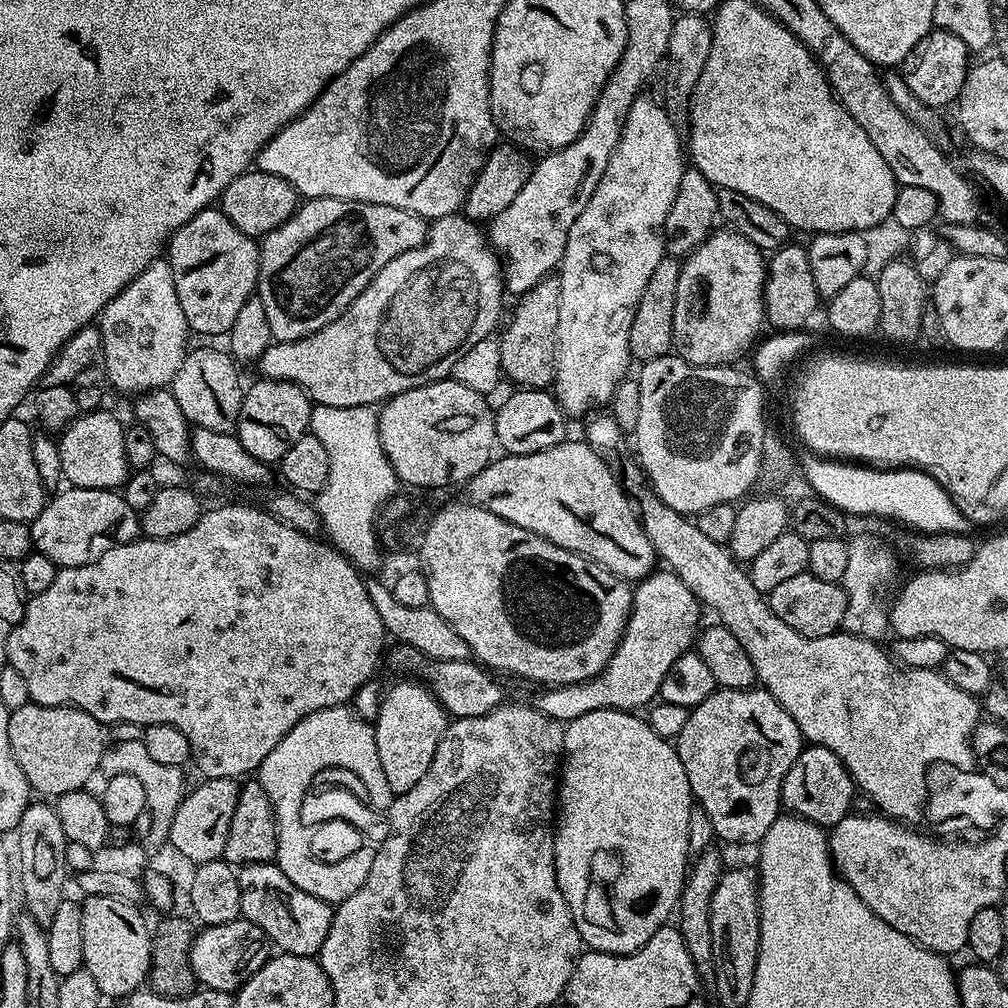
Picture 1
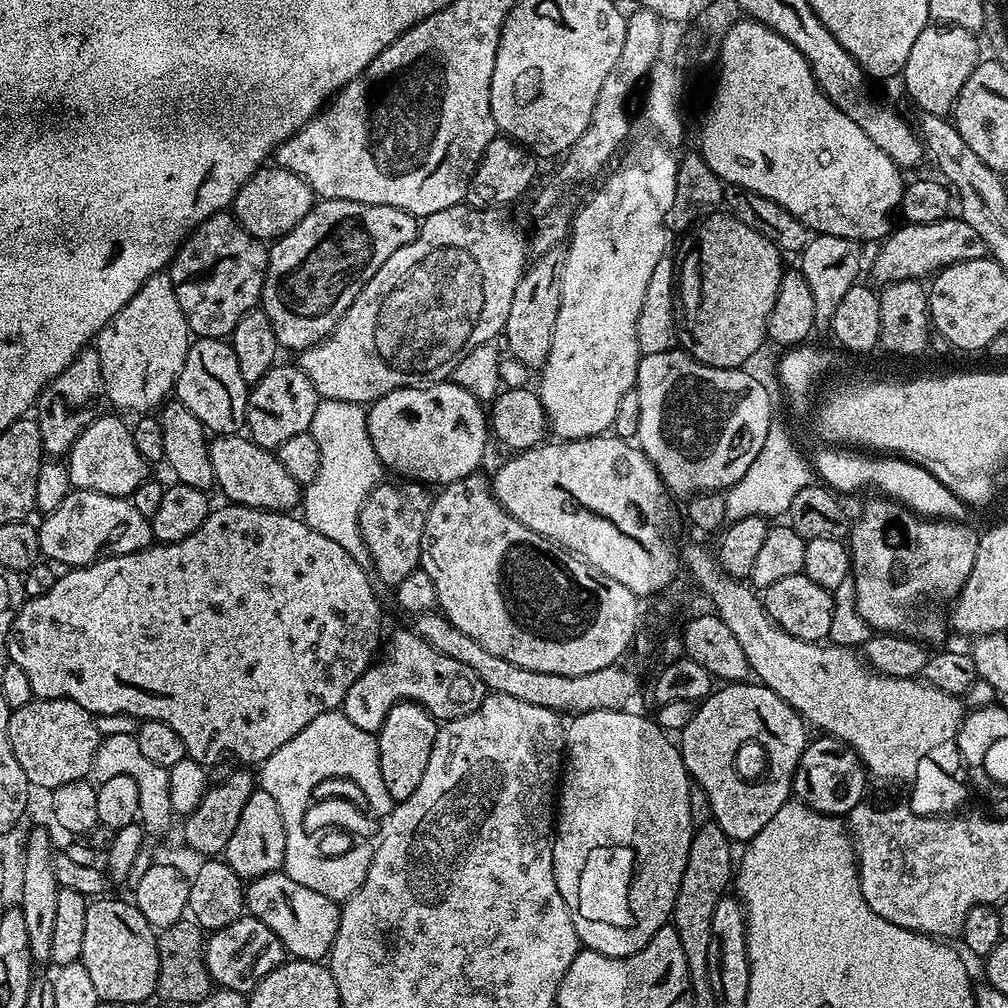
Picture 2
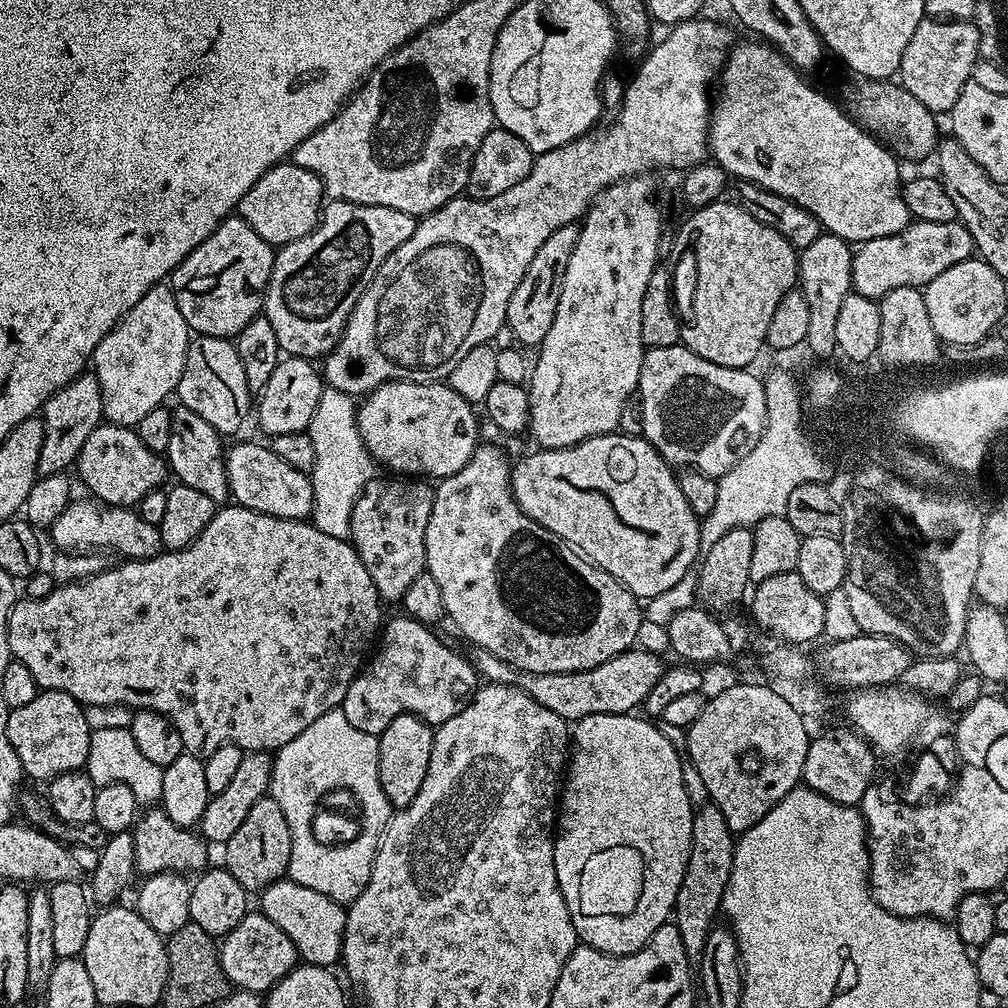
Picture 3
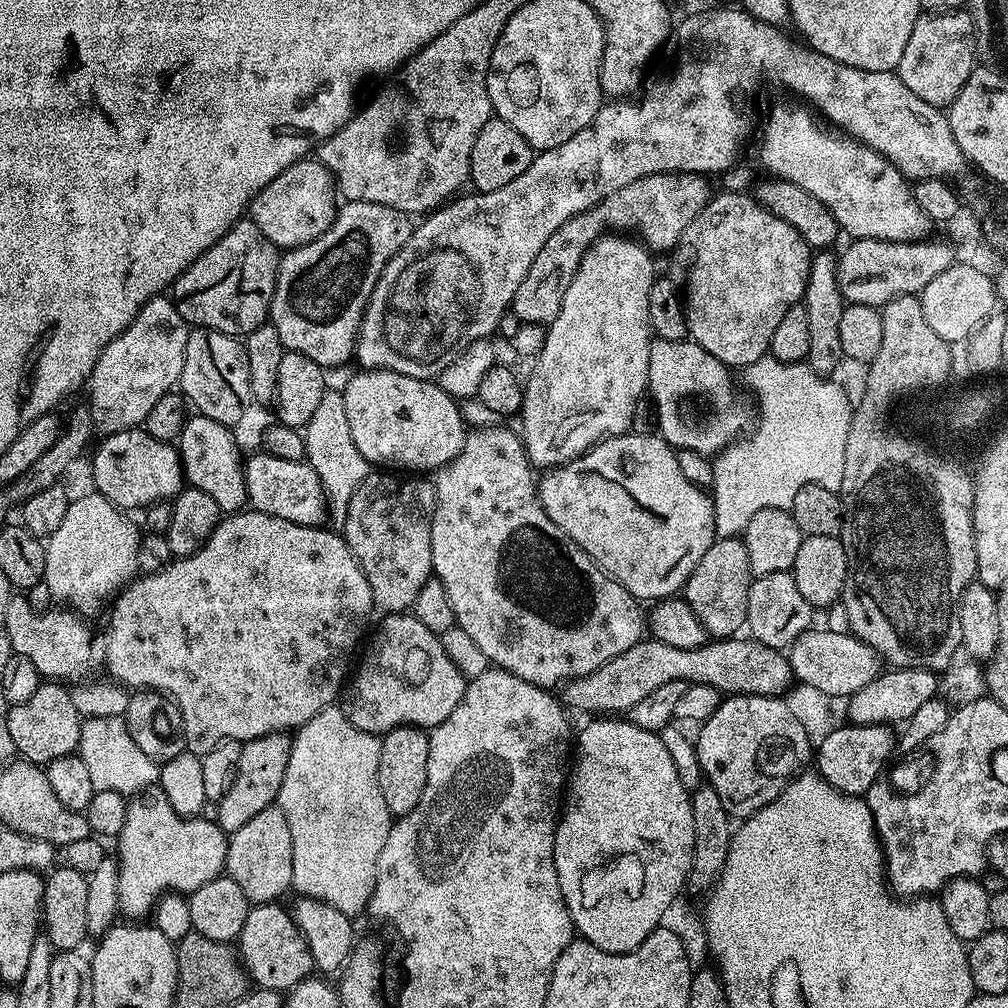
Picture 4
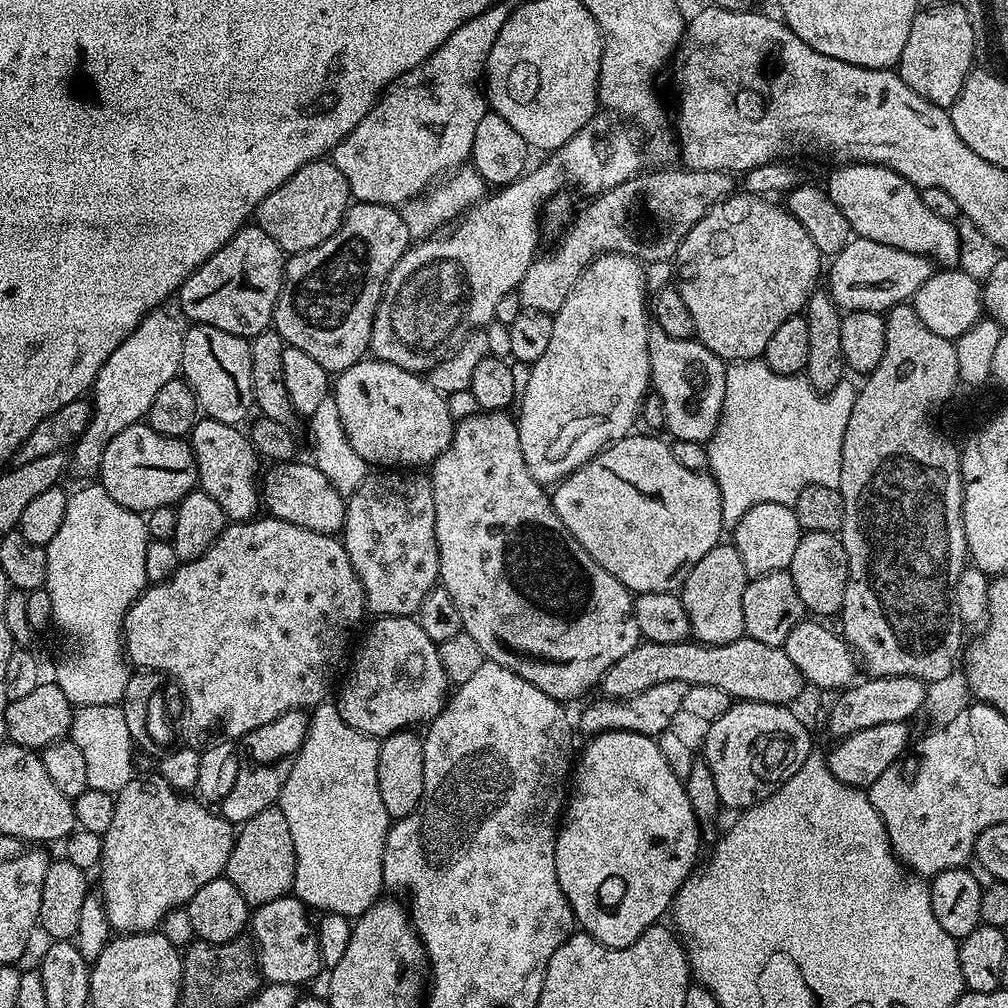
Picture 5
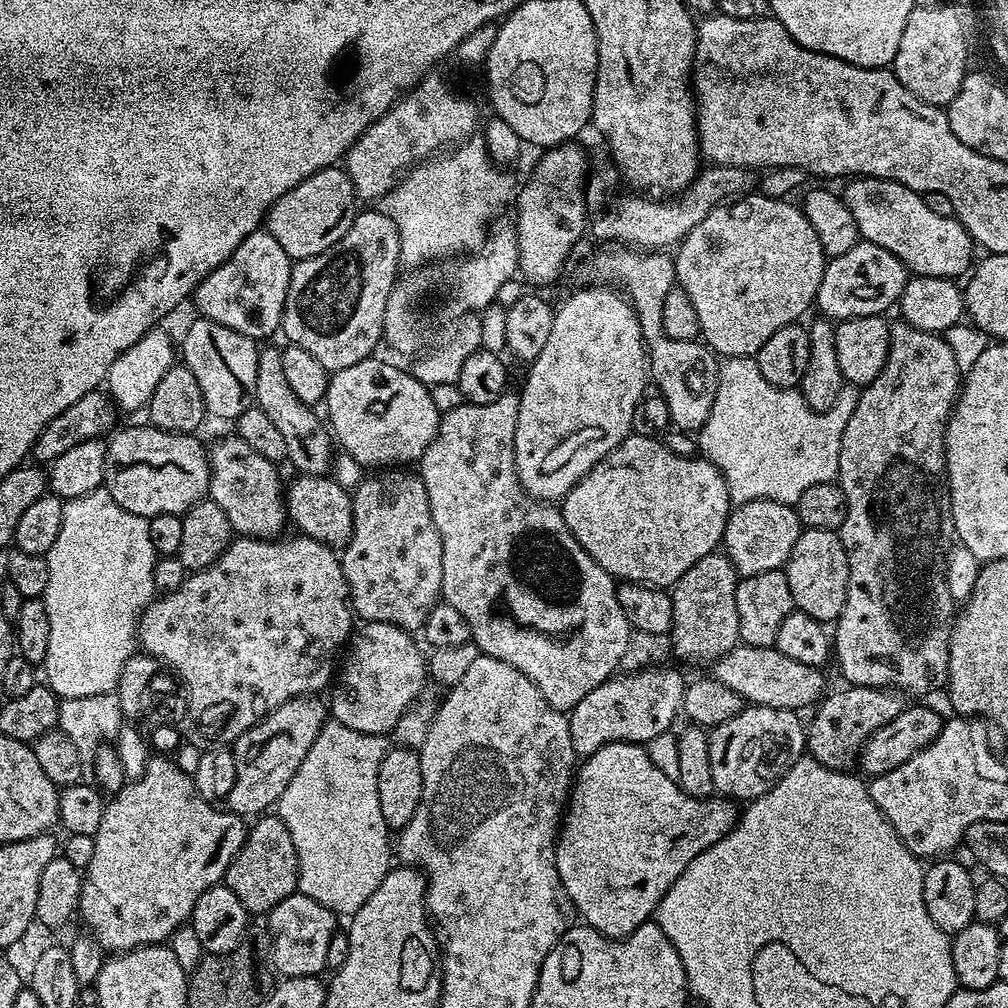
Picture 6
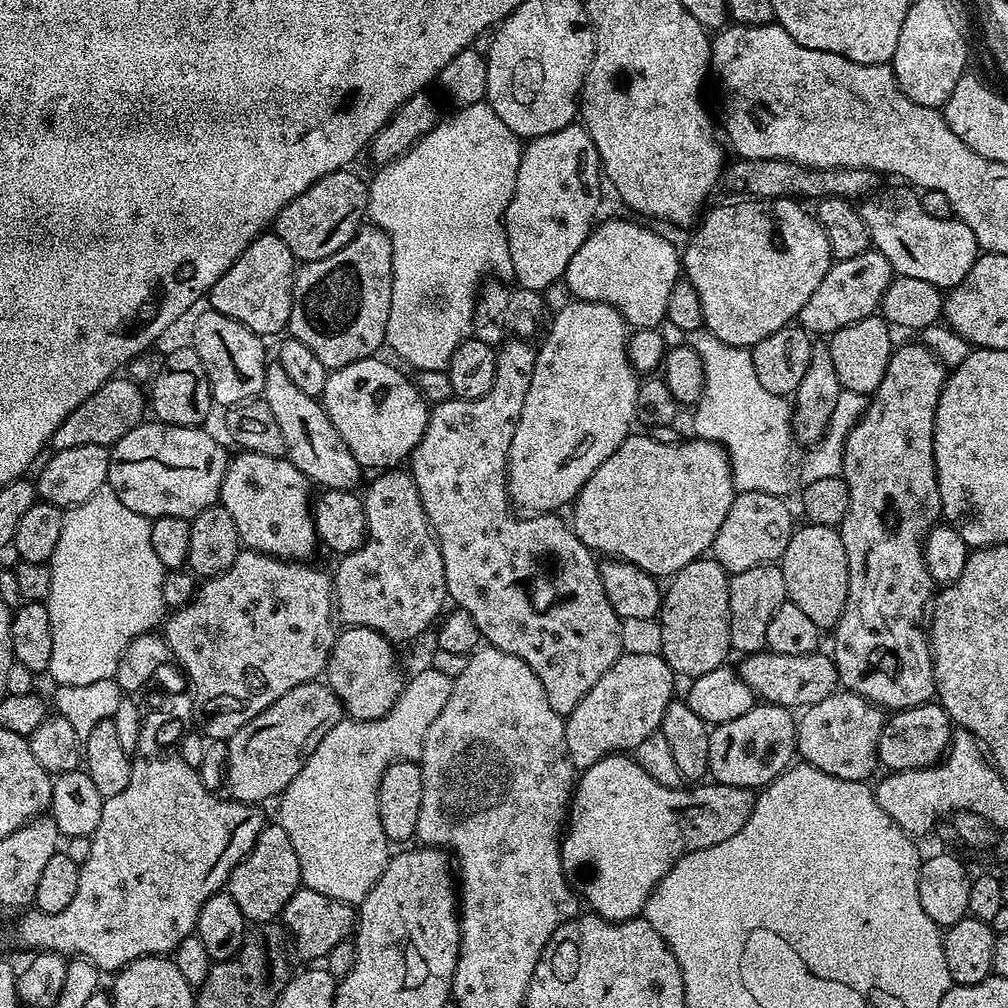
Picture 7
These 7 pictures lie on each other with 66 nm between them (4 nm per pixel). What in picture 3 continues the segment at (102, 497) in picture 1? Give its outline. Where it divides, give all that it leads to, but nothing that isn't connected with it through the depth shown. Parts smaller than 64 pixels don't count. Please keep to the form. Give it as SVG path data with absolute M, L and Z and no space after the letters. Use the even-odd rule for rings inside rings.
M77 499L69 503L68 508L62 510L62 514L58 514L51 526L50 535L53 542L60 547L61 553L88 554L93 550L104 550L100 548L113 548L114 551L121 552L121 557L145 560L165 551L159 527L146 522L140 517L139 511L128 506L101 506L95 499L87 499Z

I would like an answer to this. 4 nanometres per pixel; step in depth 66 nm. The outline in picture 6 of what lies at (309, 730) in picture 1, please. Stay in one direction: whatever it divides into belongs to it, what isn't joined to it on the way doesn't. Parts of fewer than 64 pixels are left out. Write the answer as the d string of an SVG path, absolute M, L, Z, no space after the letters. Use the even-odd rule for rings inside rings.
M325 722L322 726L318 738L314 738L314 746L310 746L306 758L302 758L302 766L298 766L286 790L282 790L278 814L282 822L286 822L286 830L290 830L290 838L294 838L300 867L298 891L348 918L360 909L370 894L374 894L374 890L378 890L394 860L390 840L388 844L390 829L386 818L382 818L382 806L378 803L378 766L390 744L383 735L375 736L361 729L359 732L351 723L340 723L344 724Z

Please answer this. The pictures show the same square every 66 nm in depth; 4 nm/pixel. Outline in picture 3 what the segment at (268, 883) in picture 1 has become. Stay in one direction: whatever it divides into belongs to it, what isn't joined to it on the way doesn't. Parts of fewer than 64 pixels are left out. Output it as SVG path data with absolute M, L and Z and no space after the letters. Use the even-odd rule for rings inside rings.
M287 878L274 881L269 888L259 893L258 900L259 911L286 930L290 942L294 942L297 957L303 963L332 966L335 960L337 963L341 959L348 917L345 905L326 898L326 894L318 894L318 890L310 890L310 886L302 886Z

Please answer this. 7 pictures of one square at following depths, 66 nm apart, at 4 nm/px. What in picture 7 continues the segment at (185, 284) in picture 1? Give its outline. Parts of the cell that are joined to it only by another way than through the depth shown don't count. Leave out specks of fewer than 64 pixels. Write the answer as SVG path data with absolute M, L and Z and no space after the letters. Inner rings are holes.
M262 234L258 239L252 240L246 250L214 282L212 291L206 300L211 311L226 314L226 318L234 318L242 322L242 326L250 329L255 336L269 338L279 337L287 329L290 310L292 309L292 286L296 283L298 261L290 254L290 246L282 242L274 234Z

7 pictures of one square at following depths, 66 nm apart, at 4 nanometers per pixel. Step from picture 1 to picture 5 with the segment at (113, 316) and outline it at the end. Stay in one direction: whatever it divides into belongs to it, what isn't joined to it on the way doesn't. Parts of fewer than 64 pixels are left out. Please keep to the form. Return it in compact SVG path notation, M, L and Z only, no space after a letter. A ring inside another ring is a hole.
M157 310L149 312L144 320L132 331L126 338L126 342L122 342L122 346L118 346L118 350L114 350L114 354L110 354L110 358L102 366L102 370L96 375L94 385L94 393L96 397L91 397L92 415L88 422L88 428L85 430L80 439L76 441L70 452L70 460L80 472L99 473L100 463L102 462L102 454L106 450L106 446L112 439L122 430L126 430L131 424L139 424L147 417L150 406L154 402L154 398L158 395L158 390L162 390L162 386L166 386L166 382L177 379L181 375L182 369L182 350L184 349L184 333L185 329L180 328L181 321L171 316L165 310Z

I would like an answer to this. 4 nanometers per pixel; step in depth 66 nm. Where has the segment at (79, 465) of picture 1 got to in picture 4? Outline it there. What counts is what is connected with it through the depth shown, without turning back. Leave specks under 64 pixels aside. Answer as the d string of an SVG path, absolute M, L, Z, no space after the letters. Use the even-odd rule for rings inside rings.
M143 427L110 432L92 456L92 480L95 491L121 510L147 509L153 504L168 502L186 486L180 453L171 443L154 438Z

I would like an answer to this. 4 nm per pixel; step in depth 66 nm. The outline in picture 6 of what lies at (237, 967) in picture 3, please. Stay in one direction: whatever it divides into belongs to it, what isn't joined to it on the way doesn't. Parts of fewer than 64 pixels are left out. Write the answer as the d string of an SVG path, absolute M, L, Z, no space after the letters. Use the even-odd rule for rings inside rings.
M297 890L290 894L290 898L282 898L282 902L267 913L266 920L266 931L270 937L270 964L275 971L277 968L281 972L281 977L302 978L325 971L330 942L338 931L337 913Z

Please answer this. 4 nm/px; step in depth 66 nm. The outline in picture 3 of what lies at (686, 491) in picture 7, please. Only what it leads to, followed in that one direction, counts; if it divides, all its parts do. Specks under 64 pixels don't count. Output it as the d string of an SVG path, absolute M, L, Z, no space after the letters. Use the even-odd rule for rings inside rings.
M643 435L591 436L573 448L535 451L515 461L512 469L512 497L530 518L571 544L596 567L609 572L623 588L629 588L645 601L666 595L691 568L693 571L702 552L701 517L696 516L690 502L686 502L673 465L667 464Z

